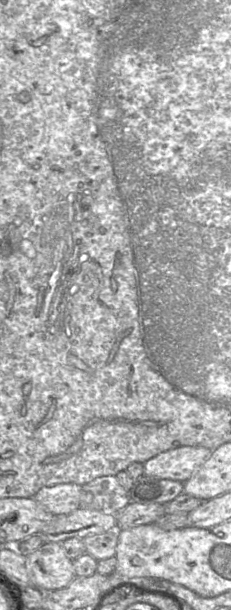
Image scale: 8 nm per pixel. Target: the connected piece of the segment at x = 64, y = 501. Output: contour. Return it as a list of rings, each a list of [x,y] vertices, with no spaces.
[[[75,483],[56,484],[41,488],[33,498],[53,515],[64,515],[79,508],[82,486]]]

